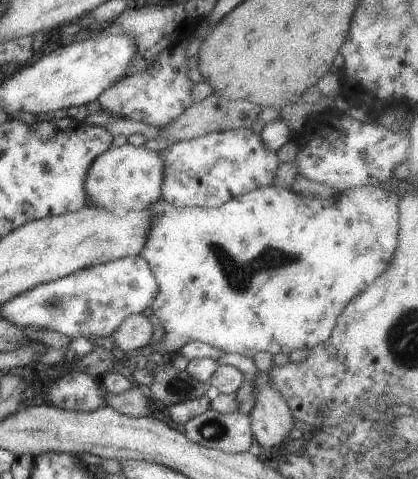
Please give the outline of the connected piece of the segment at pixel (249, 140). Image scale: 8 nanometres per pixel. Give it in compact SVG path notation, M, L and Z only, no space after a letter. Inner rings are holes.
M235 128L211 132L195 139L183 139L169 144L158 152L163 160L163 182L160 200L177 207L219 207L235 196L273 184L279 160L271 150L261 144L261 136L250 128Z

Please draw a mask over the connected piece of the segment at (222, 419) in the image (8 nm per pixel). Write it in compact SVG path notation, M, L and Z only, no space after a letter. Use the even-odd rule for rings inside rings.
M211 409L183 424L184 436L194 444L225 453L243 453L254 439L249 415L241 412L219 414Z

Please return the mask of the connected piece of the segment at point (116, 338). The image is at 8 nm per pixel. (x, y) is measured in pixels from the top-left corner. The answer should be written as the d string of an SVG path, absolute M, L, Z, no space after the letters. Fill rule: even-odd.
M141 313L127 316L118 328L115 328L115 332L111 334L114 346L124 352L137 348L145 349L152 336L153 326Z

